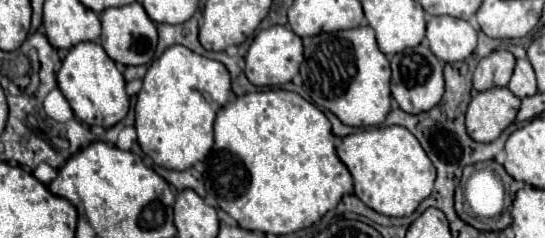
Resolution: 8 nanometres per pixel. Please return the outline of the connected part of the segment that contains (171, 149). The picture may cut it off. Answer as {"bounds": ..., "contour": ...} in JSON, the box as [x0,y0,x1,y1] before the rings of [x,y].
{"bounds":[135,46,231,170],"contour":[[[185,46],[167,48],[147,70],[143,78],[143,90],[135,104],[135,130],[139,136],[141,150],[153,158],[155,164],[171,170],[187,170],[195,162],[203,160],[213,146],[213,120],[215,112],[225,106],[231,90],[231,78],[227,68],[217,62],[191,52]]]}

